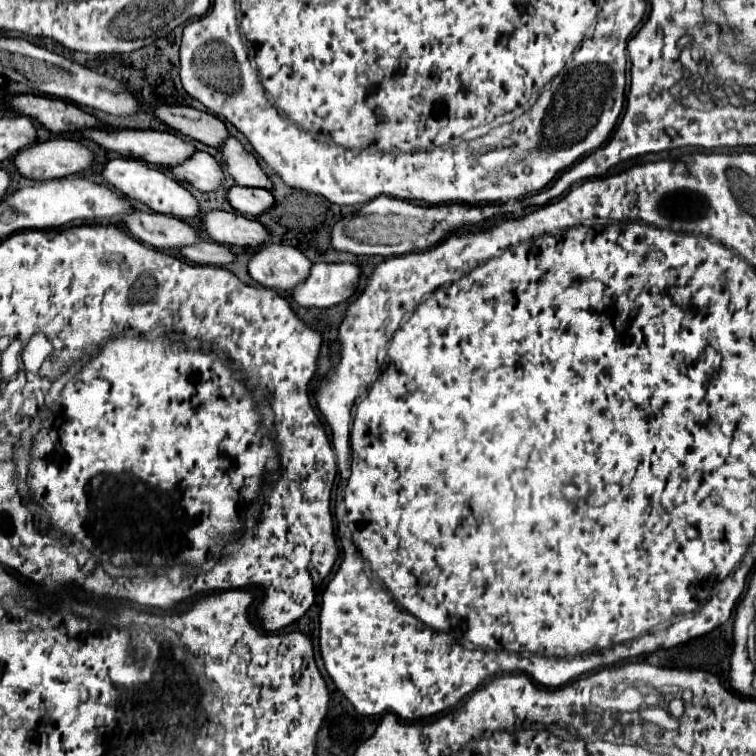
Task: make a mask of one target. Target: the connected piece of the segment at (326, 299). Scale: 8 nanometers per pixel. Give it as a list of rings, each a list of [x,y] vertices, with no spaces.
[[[316,263],[310,275],[290,291],[300,307],[326,309],[348,301],[358,287],[360,269],[352,263]]]

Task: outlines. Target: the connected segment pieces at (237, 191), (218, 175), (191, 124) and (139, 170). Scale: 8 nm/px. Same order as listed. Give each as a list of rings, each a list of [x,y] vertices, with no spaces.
[[[234,185],[228,195],[228,203],[242,215],[260,215],[274,205],[274,197],[270,191],[260,187],[240,187]]]
[[[196,151],[188,161],[182,161],[176,167],[168,167],[168,171],[182,183],[192,185],[198,191],[210,193],[222,187],[224,173],[214,157],[204,151]]]
[[[158,105],[152,109],[154,117],[160,119],[170,129],[186,135],[188,139],[206,143],[210,147],[222,145],[224,137],[228,137],[224,121],[210,113],[202,113],[192,107],[176,107],[176,105]]]
[[[112,159],[112,161],[102,165],[102,177],[116,191],[120,191],[124,197],[128,197],[132,201],[140,201],[156,213],[172,215],[172,217],[178,217],[178,219],[194,217],[194,215],[200,213],[196,199],[192,197],[192,193],[182,183],[178,183],[174,177],[164,175],[160,169],[150,167],[148,163],[142,163],[138,159]]]

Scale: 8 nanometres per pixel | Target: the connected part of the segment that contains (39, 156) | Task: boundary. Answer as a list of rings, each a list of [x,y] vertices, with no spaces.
[[[50,139],[14,155],[16,171],[32,181],[60,179],[90,167],[90,163],[92,153],[72,139]]]

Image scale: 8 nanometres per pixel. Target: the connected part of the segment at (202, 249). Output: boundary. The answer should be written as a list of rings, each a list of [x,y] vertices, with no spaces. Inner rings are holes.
[[[200,241],[194,245],[186,245],[178,249],[180,255],[192,263],[200,263],[200,265],[228,265],[234,259],[234,253],[214,241]]]

